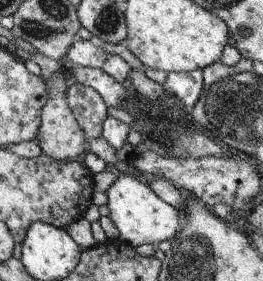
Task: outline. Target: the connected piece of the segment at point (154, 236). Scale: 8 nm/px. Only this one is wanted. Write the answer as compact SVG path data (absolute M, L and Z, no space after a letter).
M121 175L106 192L110 218L120 232L121 240L136 247L140 244L158 245L163 240L171 241L181 230L179 227L178 209L158 197L147 184L132 175Z

